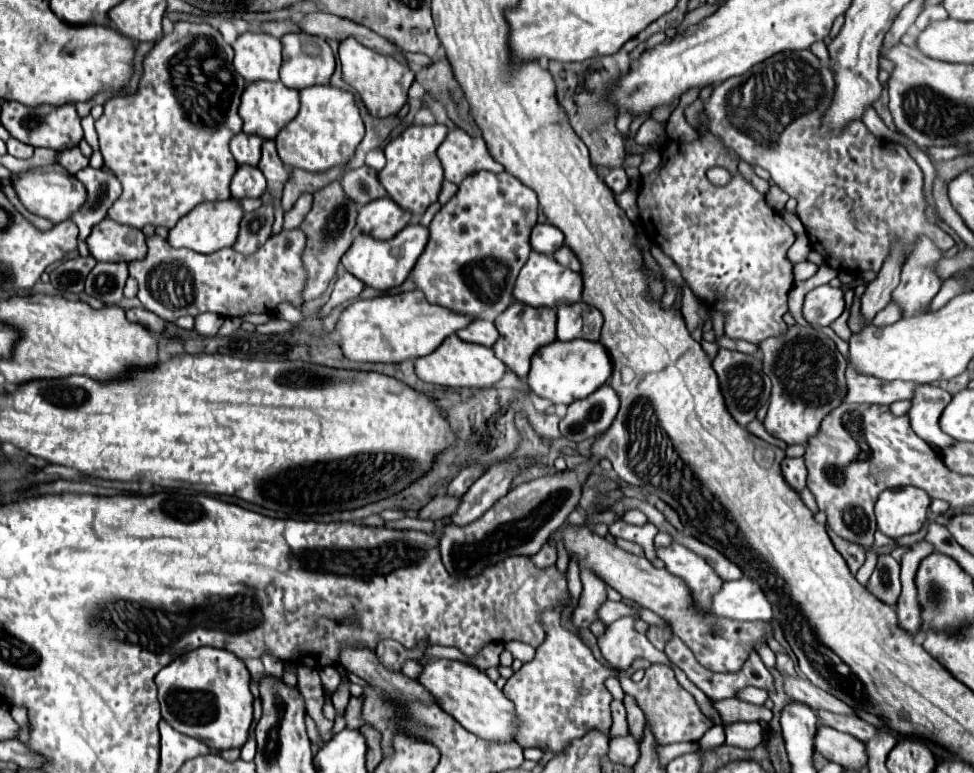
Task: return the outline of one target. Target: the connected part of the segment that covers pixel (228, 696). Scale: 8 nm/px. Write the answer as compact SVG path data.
M198 647L194 651L178 655L170 665L166 665L156 675L156 685L158 685L158 701L162 705L162 719L176 731L196 737L216 751L242 747L246 743L248 729L252 723L252 693L248 689L250 673L242 663L242 659L234 657L234 653L216 647Z

